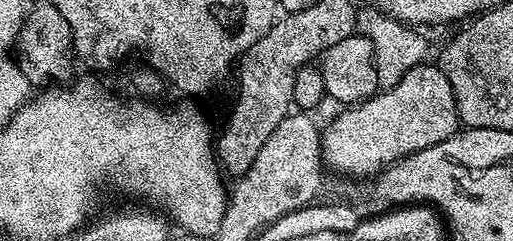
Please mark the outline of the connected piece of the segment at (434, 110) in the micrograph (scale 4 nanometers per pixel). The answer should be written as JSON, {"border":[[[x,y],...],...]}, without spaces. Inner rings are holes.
{"border":[[[430,64],[417,65],[390,89],[343,108],[343,113],[322,133],[323,162],[338,173],[347,173],[350,179],[370,179],[402,157],[444,143],[444,139],[459,132],[452,83],[448,83],[441,67]]]}

